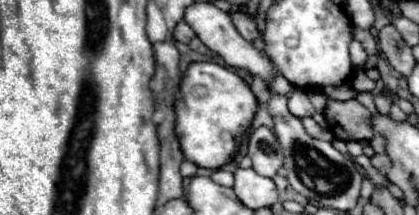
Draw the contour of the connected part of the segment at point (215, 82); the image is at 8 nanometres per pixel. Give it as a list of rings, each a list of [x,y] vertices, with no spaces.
[[[192,63],[180,83],[182,97],[176,101],[176,135],[182,153],[198,167],[220,169],[230,163],[242,143],[246,129],[252,125],[258,99],[252,89],[234,71],[218,63]]]

